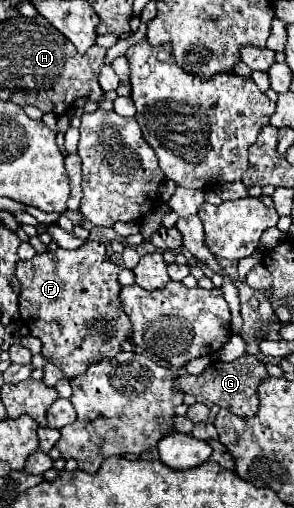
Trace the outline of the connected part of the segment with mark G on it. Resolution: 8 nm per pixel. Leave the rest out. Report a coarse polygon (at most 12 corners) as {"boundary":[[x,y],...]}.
{"boundary":[[243,355],[177,377],[177,391],[251,419],[265,365]]}

